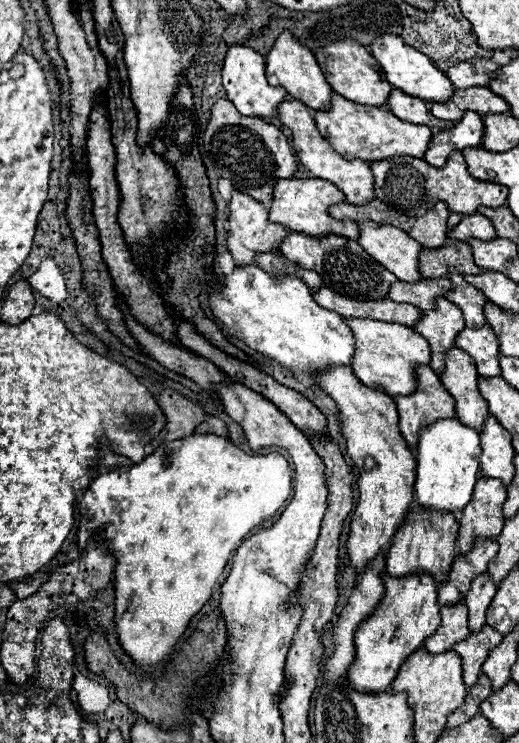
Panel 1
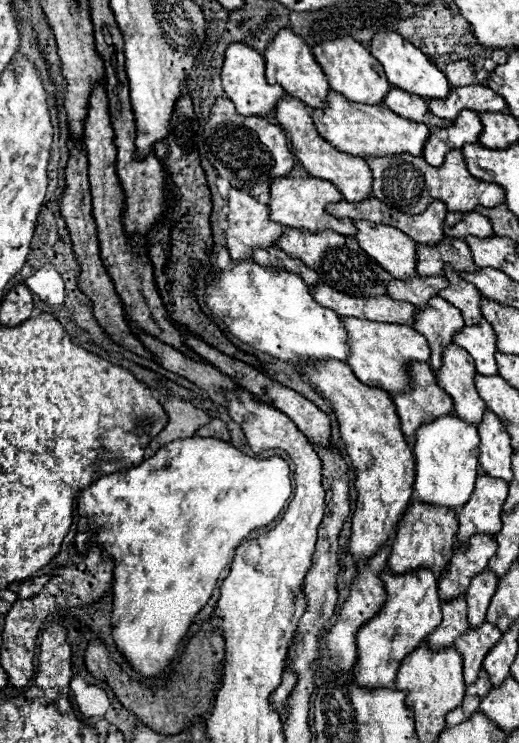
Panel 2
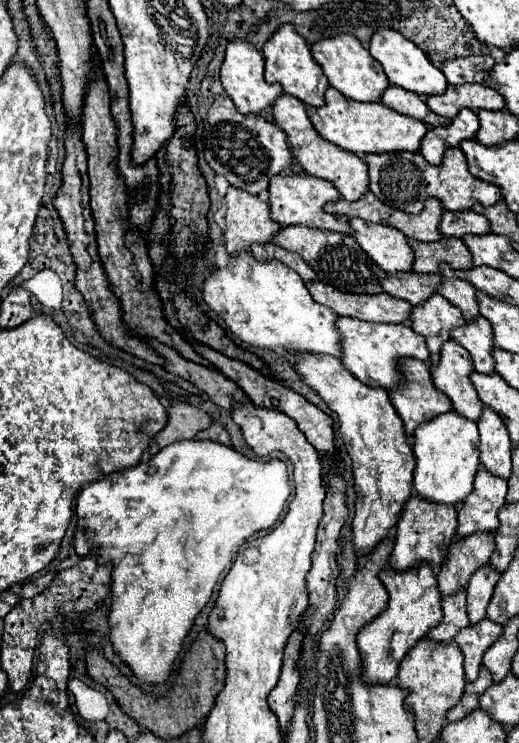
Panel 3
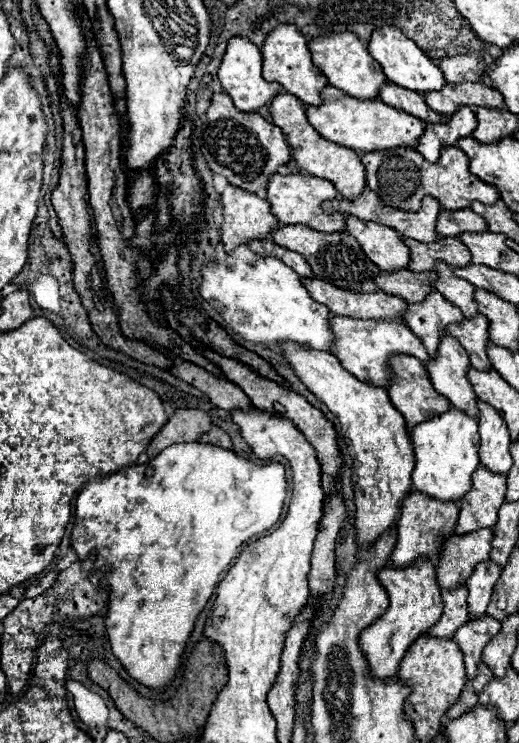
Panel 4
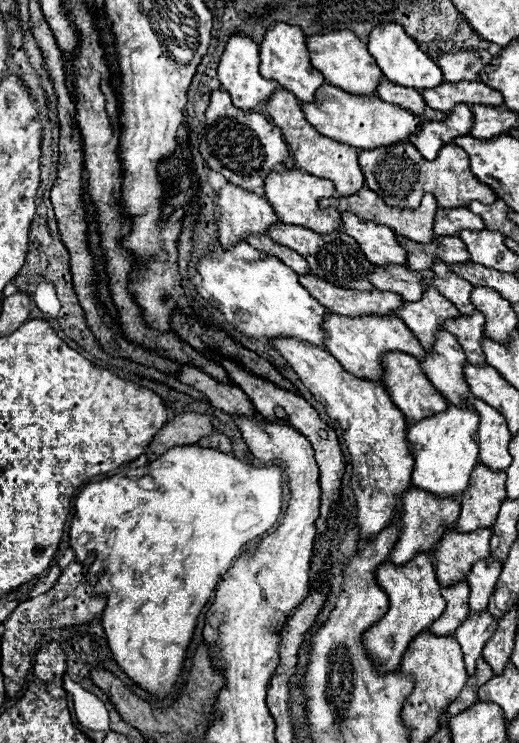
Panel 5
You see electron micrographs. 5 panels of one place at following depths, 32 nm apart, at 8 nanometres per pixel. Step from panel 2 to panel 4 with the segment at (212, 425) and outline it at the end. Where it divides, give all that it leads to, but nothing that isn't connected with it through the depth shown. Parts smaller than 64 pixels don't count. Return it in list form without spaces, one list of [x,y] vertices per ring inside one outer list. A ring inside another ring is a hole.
[[[212,426],[206,434],[202,434],[198,438],[200,442],[210,442],[210,444],[216,444],[216,446],[222,446],[226,450],[232,448],[232,442],[230,442],[230,436],[220,428],[220,426]]]

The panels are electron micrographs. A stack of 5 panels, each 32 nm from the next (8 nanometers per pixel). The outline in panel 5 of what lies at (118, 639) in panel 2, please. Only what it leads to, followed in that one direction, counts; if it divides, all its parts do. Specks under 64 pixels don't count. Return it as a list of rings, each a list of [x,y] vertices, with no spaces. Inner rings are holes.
[[[198,444],[174,446],[142,468],[146,470],[128,470],[122,476],[116,474],[84,486],[74,504],[70,546],[76,552],[76,560],[86,560],[92,552],[94,564],[102,564],[96,592],[106,594],[108,600],[102,612],[102,626],[114,660],[140,688],[162,700],[172,692],[180,676],[196,620],[222,574],[242,554],[244,544],[276,524],[282,510],[284,480],[280,466],[256,468],[232,454]],[[142,476],[152,476],[156,488],[142,490],[138,486]]]

